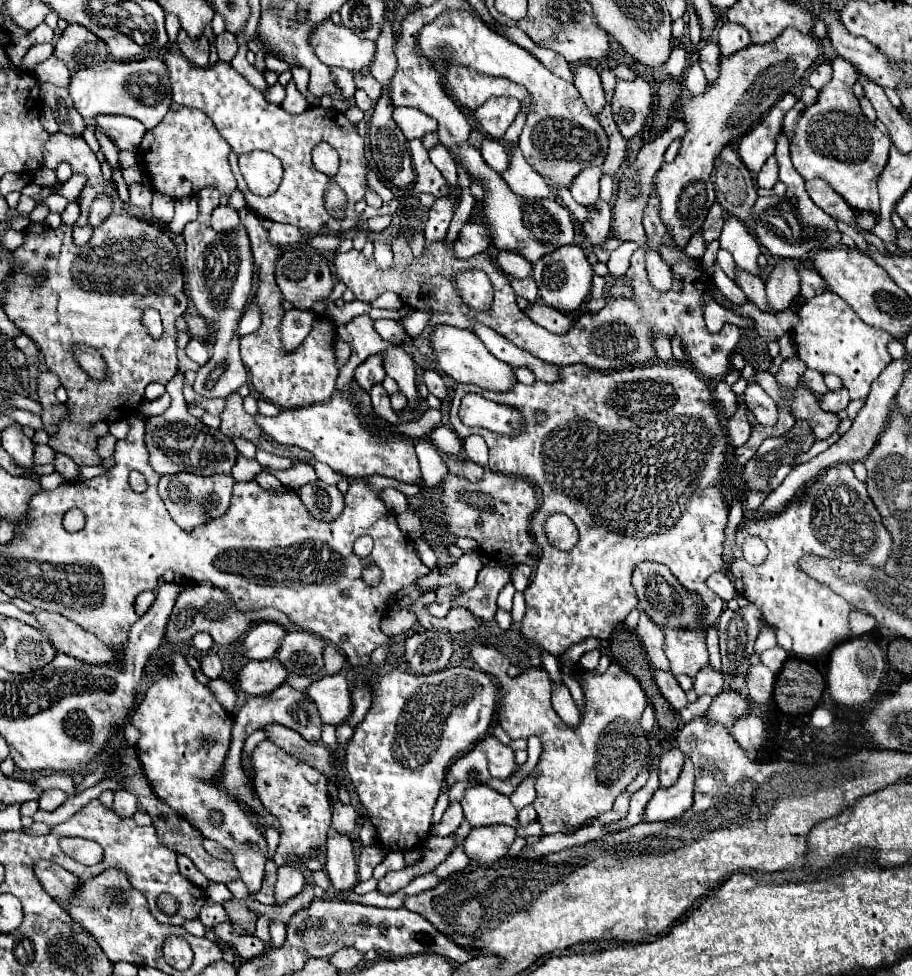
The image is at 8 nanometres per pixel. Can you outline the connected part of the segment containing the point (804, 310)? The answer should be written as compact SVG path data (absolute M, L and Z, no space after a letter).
M832 291L808 299L796 313L800 321L792 329L792 337L798 357L808 365L808 369L838 375L848 389L850 399L866 399L872 381L892 361L886 345L894 341L894 337L888 331L860 321L860 317L856 317L856 313L852 313L852 309L848 309L848 305Z

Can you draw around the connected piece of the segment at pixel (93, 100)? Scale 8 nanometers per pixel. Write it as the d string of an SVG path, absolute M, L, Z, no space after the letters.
M156 57L128 63L104 61L96 67L80 69L72 73L68 91L76 105L76 111L84 117L84 121L90 121L98 115L126 115L142 121L144 127L156 127L172 103L166 65Z

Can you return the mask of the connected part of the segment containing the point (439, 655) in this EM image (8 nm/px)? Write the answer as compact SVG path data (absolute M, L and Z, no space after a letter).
M424 631L406 639L406 661L418 675L442 671L452 655L452 639L448 631Z

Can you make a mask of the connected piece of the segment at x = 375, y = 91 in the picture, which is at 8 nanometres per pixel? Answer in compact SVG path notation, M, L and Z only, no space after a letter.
M352 71L352 75L354 75L356 87L358 89L364 89L372 101L376 101L380 97L380 83L370 73L368 75L362 75L360 71Z

